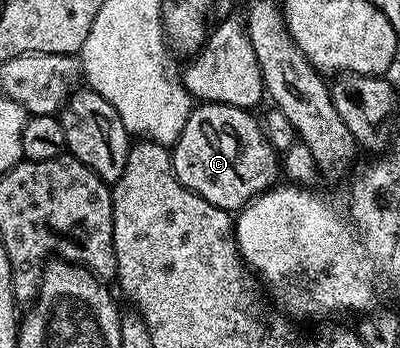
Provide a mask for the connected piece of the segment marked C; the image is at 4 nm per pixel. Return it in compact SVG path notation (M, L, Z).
M202 103L193 109L188 123L184 123L184 131L180 131L180 139L172 146L174 174L180 183L199 193L208 203L227 211L241 210L254 197L271 188L280 177L280 153L270 146L261 120L254 115L249 109L213 103Z

